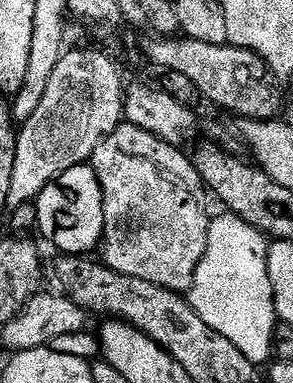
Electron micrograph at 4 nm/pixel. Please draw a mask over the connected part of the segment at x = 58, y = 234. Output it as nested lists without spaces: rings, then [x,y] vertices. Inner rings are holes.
[[[87,163],[65,170],[45,185],[37,196],[35,207],[39,214],[38,233],[43,234],[59,253],[86,256],[102,244],[105,225],[103,190],[97,181],[97,173]]]

